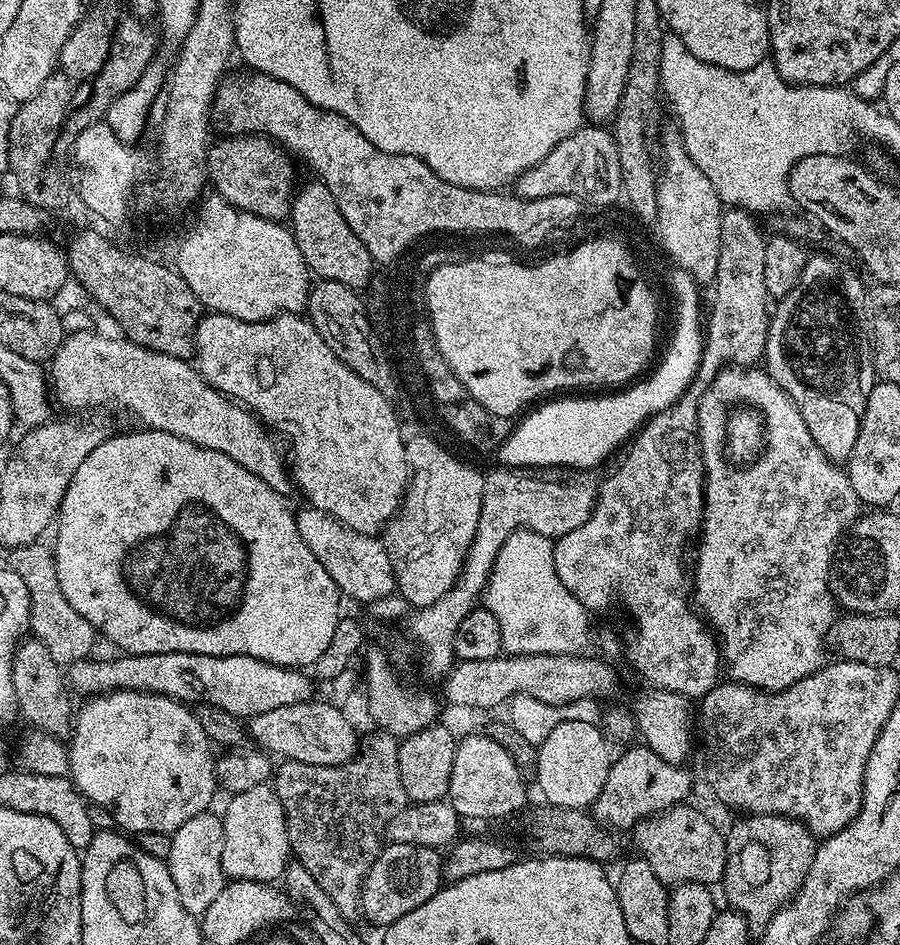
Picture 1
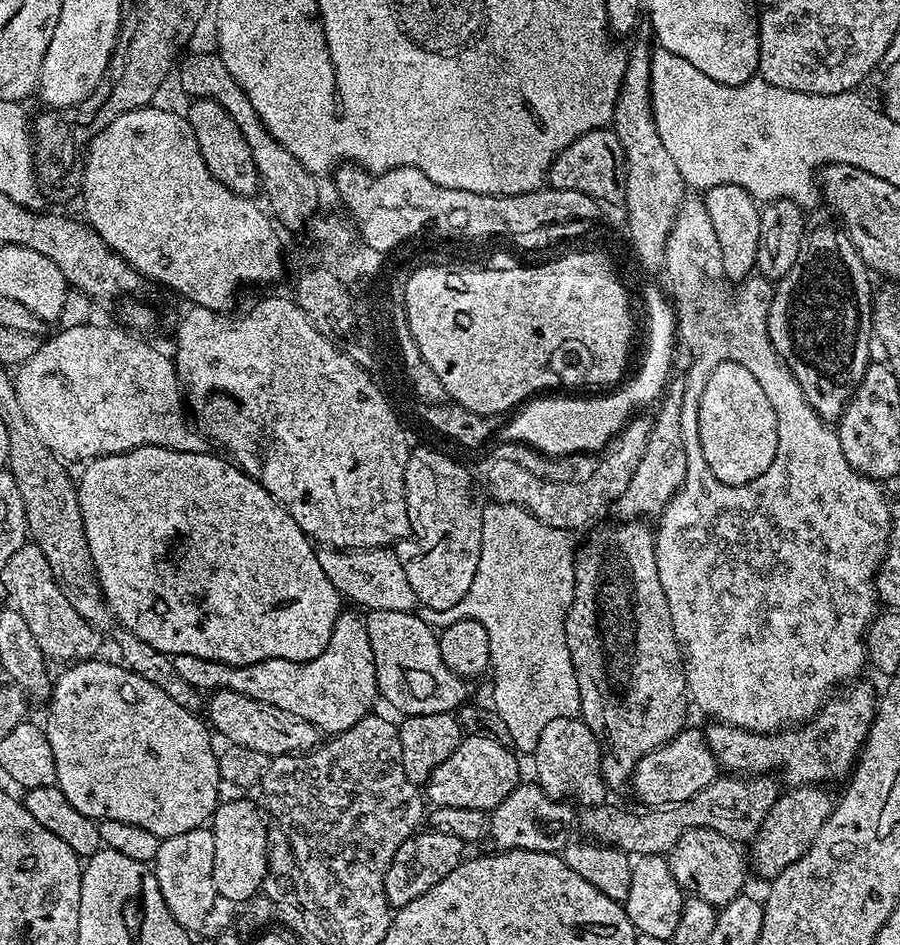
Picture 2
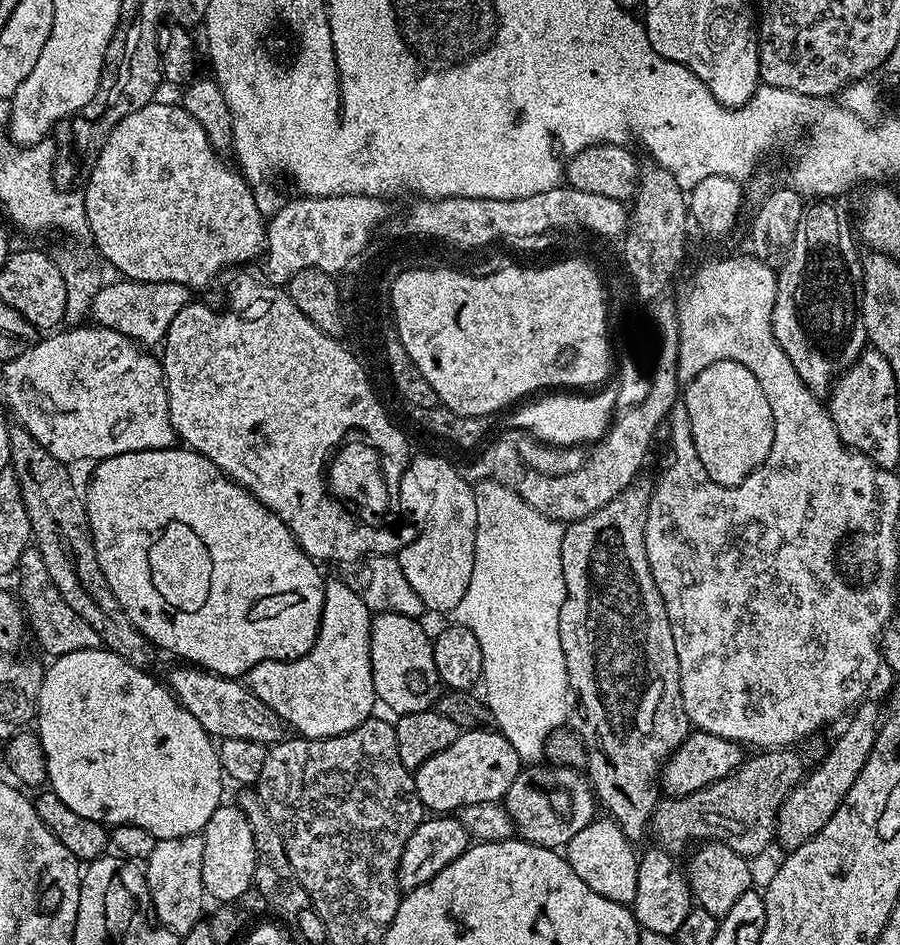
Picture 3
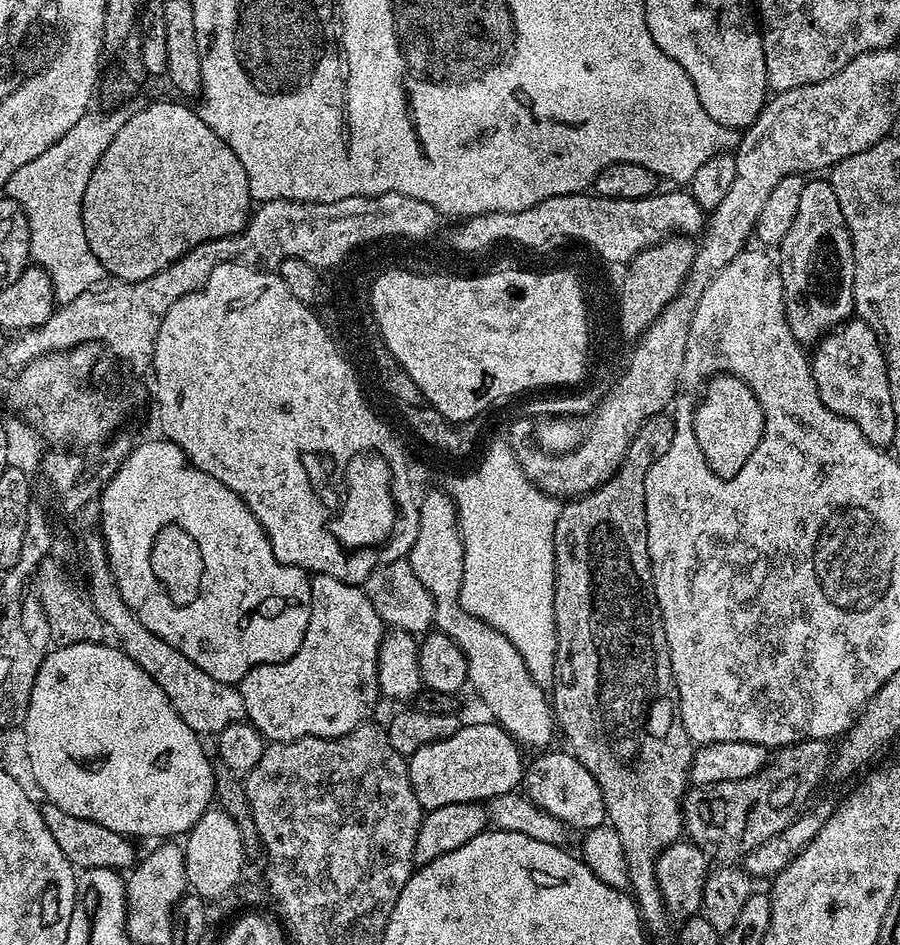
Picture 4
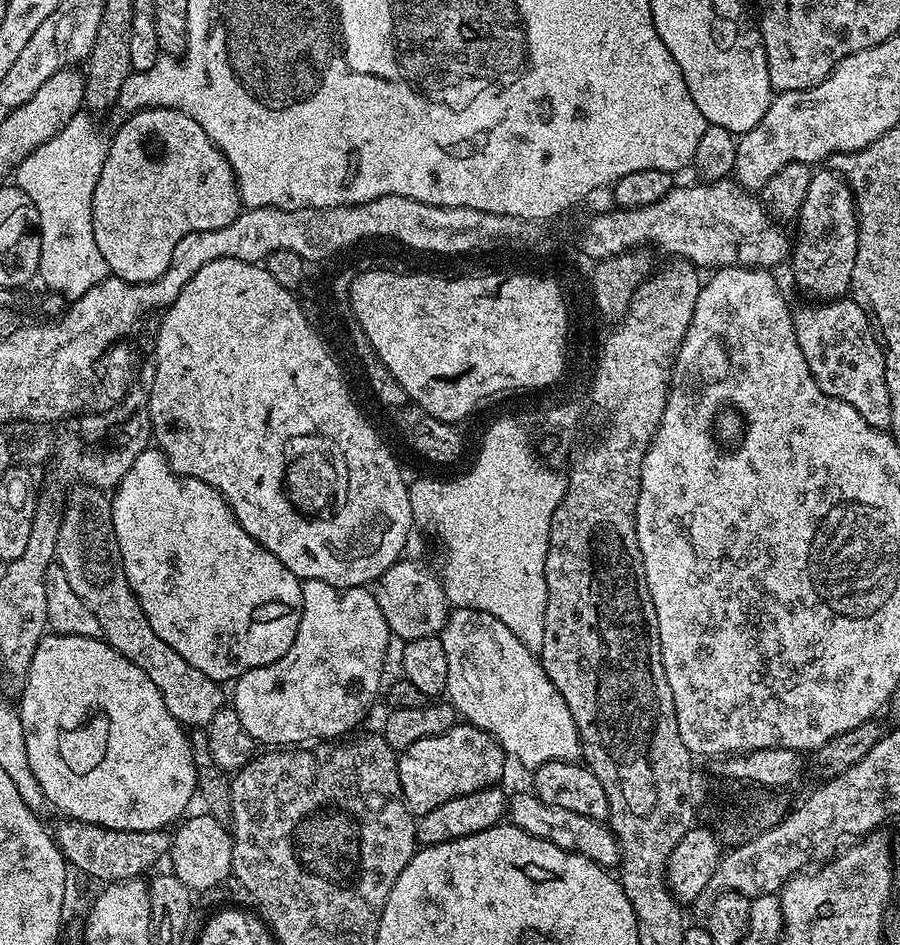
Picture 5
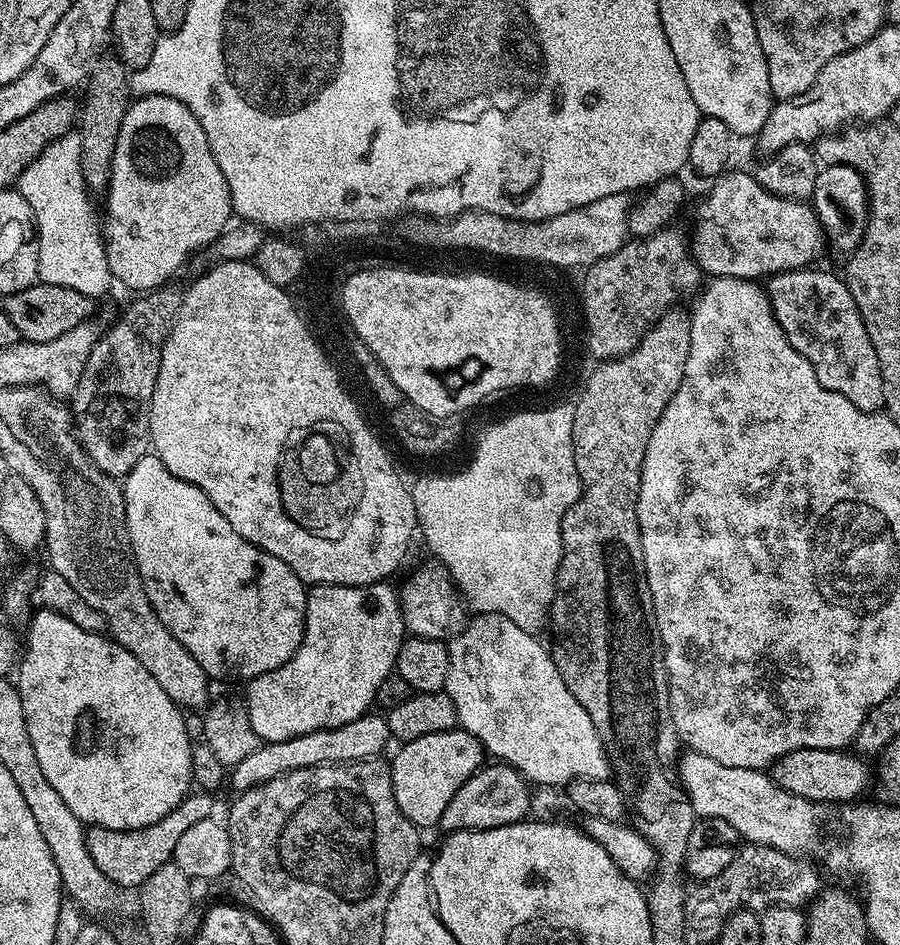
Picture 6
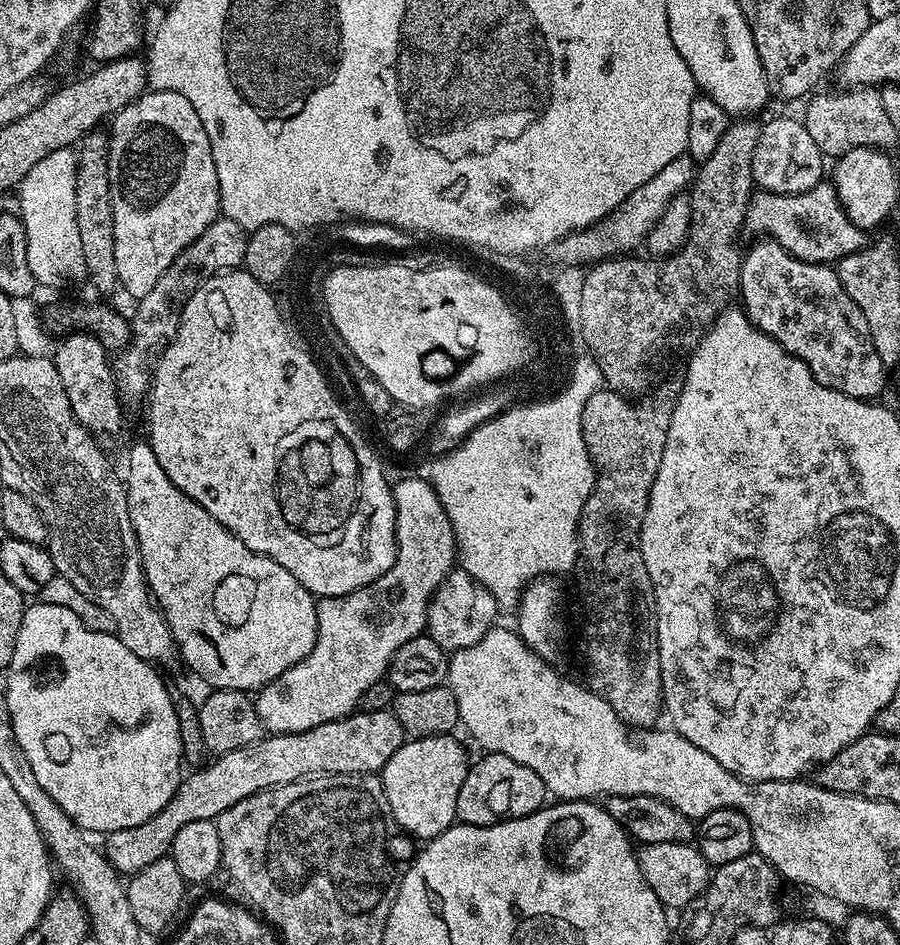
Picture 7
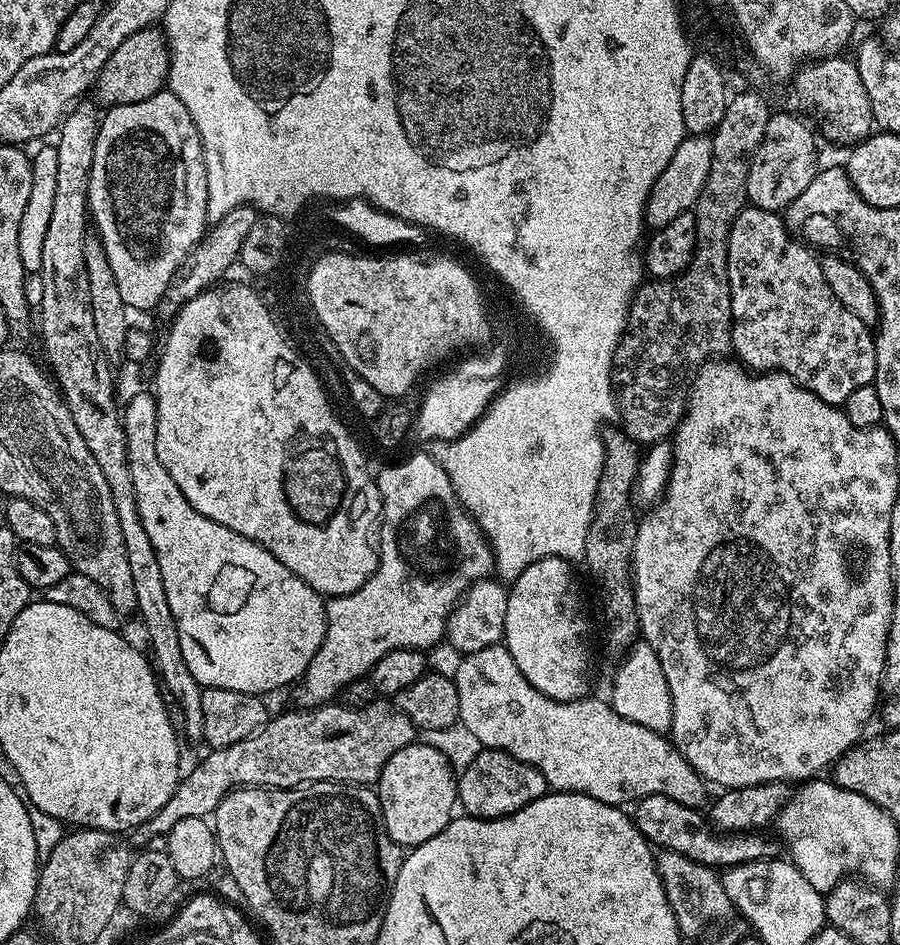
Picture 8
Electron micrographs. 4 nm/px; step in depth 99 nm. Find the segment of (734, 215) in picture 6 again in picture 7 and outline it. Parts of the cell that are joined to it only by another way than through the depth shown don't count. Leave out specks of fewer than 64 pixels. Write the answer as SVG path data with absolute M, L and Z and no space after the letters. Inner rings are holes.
M821 182L810 190L798 194L774 194L763 190L757 191L748 203L748 212L744 216L744 228L753 232L756 238L771 238L778 242L778 246L786 249L791 256L799 260L805 260L811 264L831 265L838 262L843 256L849 256L852 252L858 252L865 247L865 229L856 228L854 222L846 214L846 210L840 205L840 199L836 188L830 182Z

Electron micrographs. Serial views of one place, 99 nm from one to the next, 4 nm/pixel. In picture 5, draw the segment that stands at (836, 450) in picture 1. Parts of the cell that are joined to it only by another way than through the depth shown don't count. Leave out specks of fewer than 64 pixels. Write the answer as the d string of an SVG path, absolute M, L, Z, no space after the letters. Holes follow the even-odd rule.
M824 170L813 171L810 190L806 190L806 202L802 202L798 217L800 241L795 241L790 265L797 286L809 292L812 295L809 297L827 302L849 295L860 227L856 225L856 203L852 201L852 192L847 184L835 171L820 171Z

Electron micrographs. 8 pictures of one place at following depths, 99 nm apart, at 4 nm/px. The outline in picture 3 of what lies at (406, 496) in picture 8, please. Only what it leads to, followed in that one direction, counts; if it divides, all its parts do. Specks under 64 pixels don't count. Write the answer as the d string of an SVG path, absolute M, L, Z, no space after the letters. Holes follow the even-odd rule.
M347 579L331 580L324 585L324 613L320 619L320 633L314 646L297 660L267 660L254 666L246 673L247 687L259 700L266 702L274 714L284 721L293 733L309 740L321 740L327 736L340 736L358 727L363 720L373 715L372 707L377 707L374 678L370 666L370 630L373 613L368 611L366 602L358 598Z

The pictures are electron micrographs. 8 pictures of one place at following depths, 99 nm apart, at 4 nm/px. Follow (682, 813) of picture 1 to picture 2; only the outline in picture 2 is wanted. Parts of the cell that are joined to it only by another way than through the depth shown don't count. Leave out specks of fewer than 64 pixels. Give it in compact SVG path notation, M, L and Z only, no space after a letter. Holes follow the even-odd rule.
M690 828L684 831L682 834L682 838L678 838L678 842L673 846L671 852L668 853L666 859L668 865L670 866L670 870L674 874L674 878L678 882L678 886L684 889L685 893L697 896L698 898L702 898L706 902L710 902L711 904L717 906L723 906L728 904L731 900L733 900L736 896L741 895L745 891L744 888L744 860L746 864L746 856L740 853L741 845L737 843L735 840L731 840L730 838L726 838L722 834L718 834L714 830L710 830L709 828Z

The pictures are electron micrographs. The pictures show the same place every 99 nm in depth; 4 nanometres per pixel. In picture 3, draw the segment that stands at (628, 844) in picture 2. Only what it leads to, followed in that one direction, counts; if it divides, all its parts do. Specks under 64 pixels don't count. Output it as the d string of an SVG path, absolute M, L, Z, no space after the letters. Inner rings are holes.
M764 750L756 757L745 759L736 771L730 773L726 778L706 786L689 796L679 798L664 798L656 805L652 812L650 825L651 835L656 835L655 843L664 851L680 854L687 840L695 842L719 842L730 846L738 854L746 858L753 858L769 843L773 843L776 835L776 815L782 806L784 799L800 785L800 781L806 775L806 767L800 761L796 750Z

